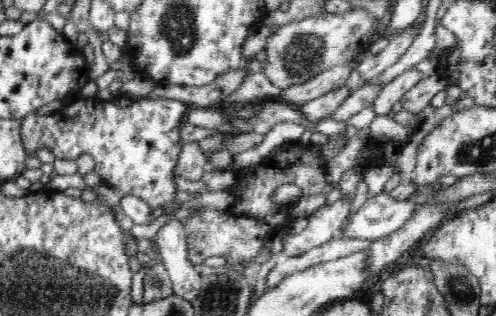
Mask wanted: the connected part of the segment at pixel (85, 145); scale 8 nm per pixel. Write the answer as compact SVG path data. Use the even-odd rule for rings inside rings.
M96 95L91 96L90 98L75 98L75 101L71 103L66 103L60 110L54 111L53 113L47 114L46 116L39 117L35 112L28 113L28 116L25 116L21 121L21 130L22 132L22 143L24 144L24 149L26 154L36 155L36 150L38 147L48 147L48 149L55 155L55 159L73 159L75 160L82 153L88 153L92 159L95 161L95 172L101 177L102 182L107 185L114 186L116 189L120 190L124 195L136 195L140 200L144 200L146 205L152 208L154 211L157 207L162 207L166 213L172 213L172 211L180 210L176 206L176 186L174 185L174 166L176 161L178 161L178 155L180 155L180 150L182 149L184 140L180 138L180 130L183 128L185 122L186 112L190 105L176 100L169 100L164 98L155 98L155 97L146 97L139 98L132 101L132 103L127 107L118 107L113 104L113 101L106 101L98 98Z

